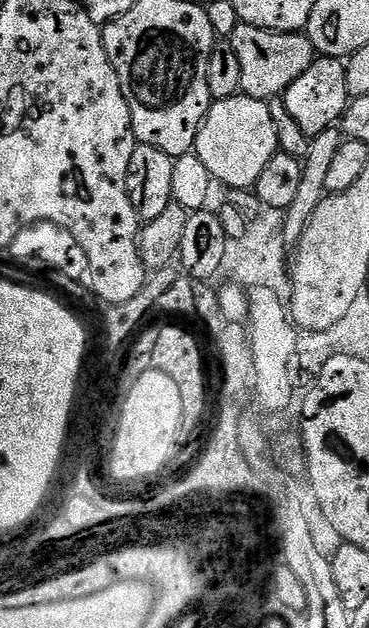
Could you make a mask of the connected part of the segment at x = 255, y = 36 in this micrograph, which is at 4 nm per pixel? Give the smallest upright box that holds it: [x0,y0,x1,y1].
[230,24,318,100]

